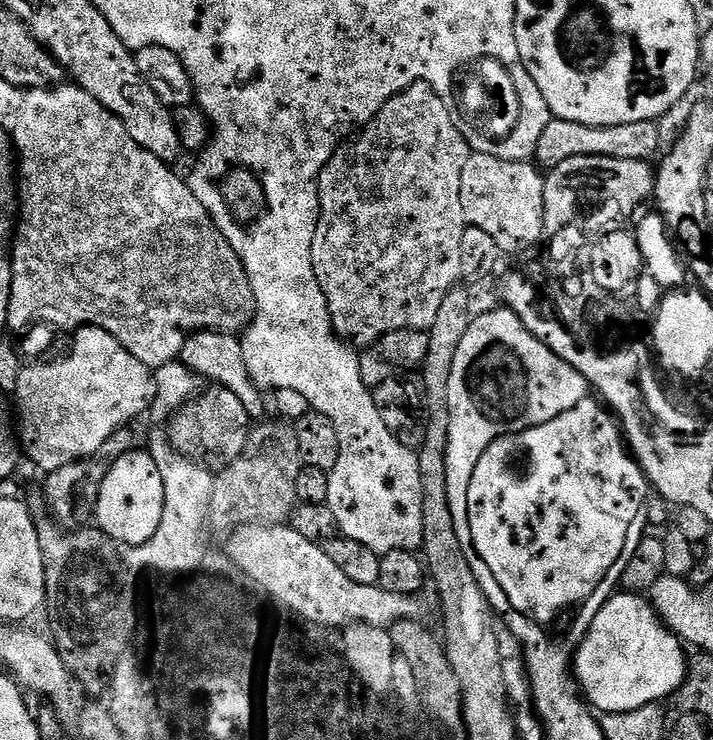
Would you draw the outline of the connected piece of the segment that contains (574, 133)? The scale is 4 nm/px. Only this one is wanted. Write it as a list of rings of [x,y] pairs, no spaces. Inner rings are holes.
[[[553,118],[550,126],[546,126],[542,138],[536,147],[535,163],[541,169],[551,170],[558,162],[566,162],[566,158],[582,158],[583,156],[601,156],[602,158],[634,158],[651,161],[652,155],[660,148],[659,123],[630,122],[622,126],[582,126],[582,122],[566,122]]]

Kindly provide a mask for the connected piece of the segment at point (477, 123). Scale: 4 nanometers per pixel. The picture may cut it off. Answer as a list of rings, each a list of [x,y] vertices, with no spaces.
[[[468,56],[468,60],[460,60],[448,76],[448,92],[452,92],[452,100],[444,100],[446,110],[450,110],[450,118],[454,118],[469,146],[488,140],[488,144],[496,144],[496,148],[500,148],[500,144],[512,140],[512,132],[520,128],[524,100],[520,100],[516,79],[506,66],[502,66],[499,56]]]

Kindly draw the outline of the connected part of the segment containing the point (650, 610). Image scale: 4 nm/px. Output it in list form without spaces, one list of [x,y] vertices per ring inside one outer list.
[[[617,591],[598,610],[594,622],[584,634],[584,641],[574,657],[574,679],[587,703],[597,713],[638,710],[647,704],[667,701],[675,696],[688,676],[689,657],[684,656],[685,645],[680,637],[664,627],[664,621],[643,595]]]

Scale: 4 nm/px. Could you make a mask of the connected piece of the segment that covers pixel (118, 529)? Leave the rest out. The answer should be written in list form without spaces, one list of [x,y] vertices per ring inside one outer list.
[[[140,451],[128,452],[118,458],[118,462],[114,462],[110,474],[106,474],[106,482],[102,482],[98,502],[94,505],[95,523],[109,538],[121,545],[145,544],[147,540],[154,538],[158,522],[162,522],[162,474],[158,474],[158,466],[151,451]]]

